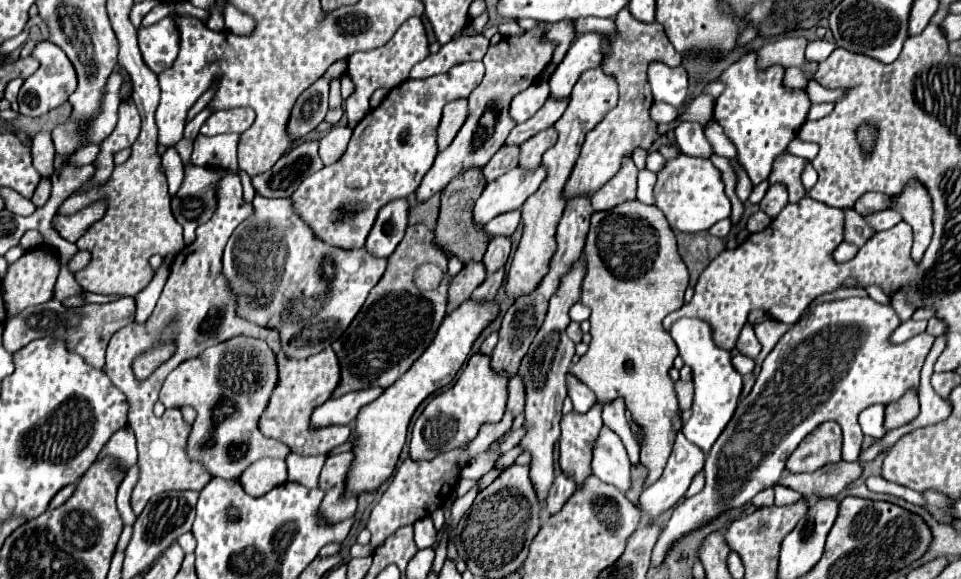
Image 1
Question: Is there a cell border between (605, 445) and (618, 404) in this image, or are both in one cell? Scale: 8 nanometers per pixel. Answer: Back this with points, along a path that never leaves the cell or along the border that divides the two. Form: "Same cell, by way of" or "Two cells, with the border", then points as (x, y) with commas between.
Two cells, with the border (603, 424), (620, 436), (626, 447), (630, 462), (633, 465)

